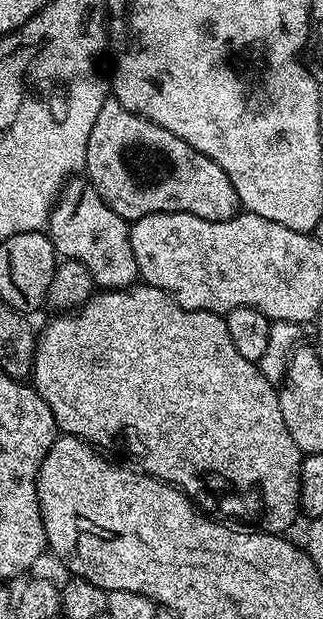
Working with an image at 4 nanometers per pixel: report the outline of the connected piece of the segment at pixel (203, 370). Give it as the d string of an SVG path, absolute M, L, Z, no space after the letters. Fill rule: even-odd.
M135 284L126 287L125 290L95 292L77 310L54 316L54 319L40 330L37 340L38 347L34 349L32 385L44 400L44 404L52 408L55 427L62 434L83 438L85 442L98 448L119 446L120 449L126 450L131 463L138 462L137 469L141 473L151 474L153 478L161 478L162 481L178 487L203 511L210 512L213 506L218 506L219 512L223 514L219 515L223 519L257 528L263 534L281 535L297 518L300 518L300 468L303 452L300 448L296 448L296 440L292 440L292 436L288 433L288 424L284 424L284 412L280 412L280 400L275 383L268 381L255 363L244 360L244 356L236 352L232 336L228 336L228 324L223 315L213 314L207 310L189 310L160 288Z

